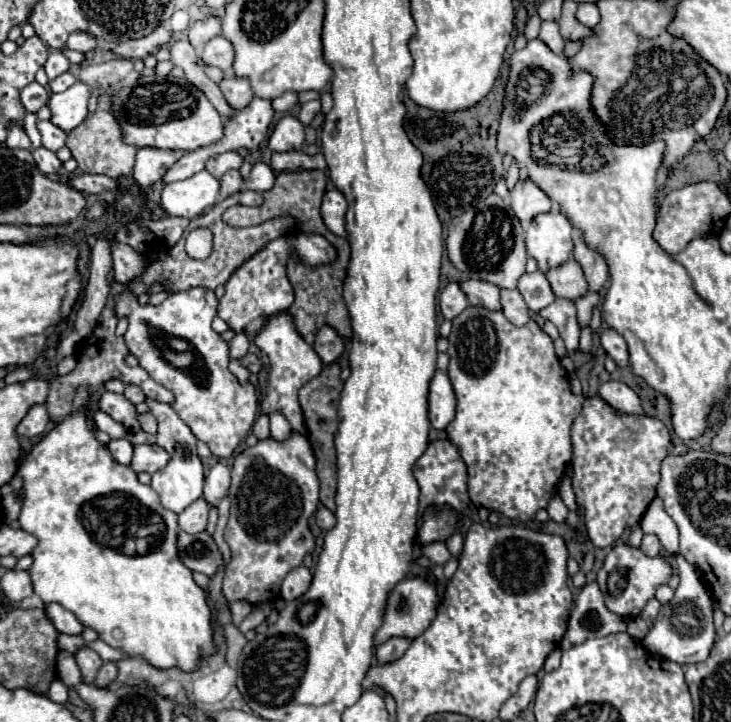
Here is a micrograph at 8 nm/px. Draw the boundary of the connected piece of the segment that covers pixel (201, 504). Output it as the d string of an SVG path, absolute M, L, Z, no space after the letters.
M199 498L179 514L179 528L187 534L199 534L207 526L207 514L209 504L205 504L205 500Z

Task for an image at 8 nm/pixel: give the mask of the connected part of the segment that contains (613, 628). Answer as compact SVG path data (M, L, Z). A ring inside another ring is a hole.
M589 582L583 586L581 594L575 600L567 632L561 640L561 648L569 650L571 646L583 644L589 638L601 638L625 630L625 620L605 608L597 582Z

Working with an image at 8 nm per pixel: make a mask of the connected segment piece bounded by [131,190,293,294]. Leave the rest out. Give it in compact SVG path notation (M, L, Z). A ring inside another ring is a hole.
M241 190L237 194L231 194L227 198L223 198L221 202L217 202L215 206L211 206L205 214L193 218L183 234L183 238L167 248L167 246L161 246L161 248L155 248L149 252L151 256L151 264L145 272L145 276L139 280L141 284L145 286L137 286L133 284L131 290L135 294L143 294L143 292L149 292L149 294L155 294L155 292L161 292L161 290L169 290L169 292L179 292L179 290L185 290L185 288L193 288L193 286L205 286L205 288L211 288L215 290L219 284L225 284L229 280L229 276L249 258L253 256L253 252L261 250L269 240L275 240L279 238L281 234L285 234L289 228L293 228L293 220L291 218L273 218L261 226L249 226L249 228L233 228L229 224L225 224L221 220L223 212L229 208L229 206L235 206L235 204L243 204L243 206L257 206L261 204L263 196L259 192L253 192L253 190ZM197 226L207 226L211 228L213 232L213 252L207 260L193 260L187 256L185 252L185 236L197 228Z

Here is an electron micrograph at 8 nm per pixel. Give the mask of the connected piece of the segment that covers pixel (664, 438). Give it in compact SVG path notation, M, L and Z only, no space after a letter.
M585 398L579 416L571 426L573 442L573 492L577 496L577 506L583 510L583 522L587 536L593 546L607 548L613 546L621 536L641 522L641 516L655 498L655 488L659 484L659 462L669 454L669 430L665 424L653 416L633 416L617 414L603 398Z

